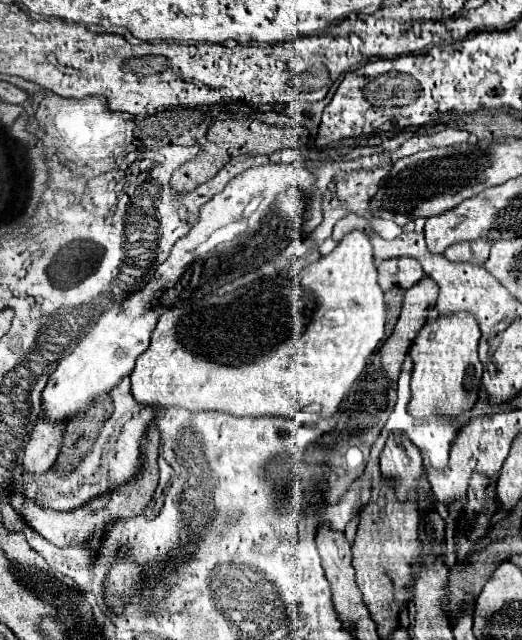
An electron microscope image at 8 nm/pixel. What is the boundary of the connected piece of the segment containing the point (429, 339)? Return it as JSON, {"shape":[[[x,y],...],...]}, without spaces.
{"shape":[[[468,311],[438,315],[436,319],[428,321],[424,329],[420,329],[410,349],[414,371],[412,371],[412,401],[408,409],[414,417],[424,419],[434,413],[458,415],[462,411],[468,411],[476,403],[482,381],[478,341],[480,327],[474,315],[468,315]]]}

